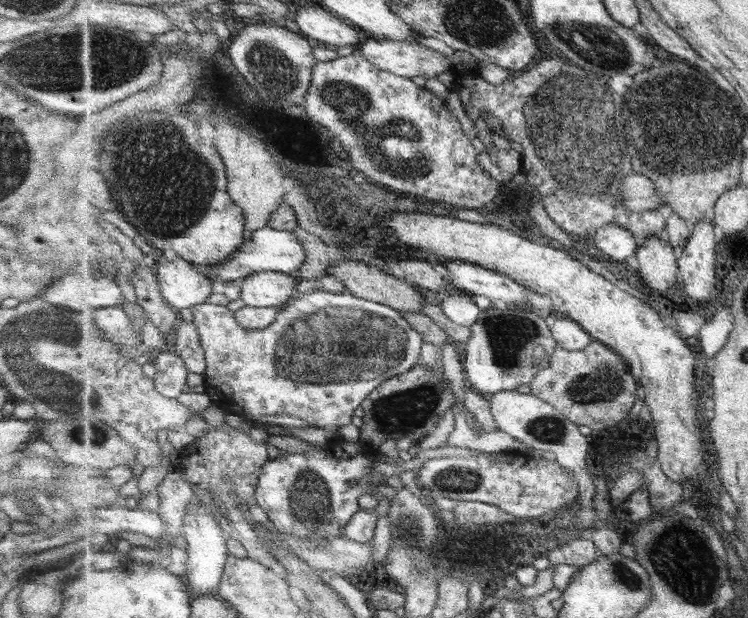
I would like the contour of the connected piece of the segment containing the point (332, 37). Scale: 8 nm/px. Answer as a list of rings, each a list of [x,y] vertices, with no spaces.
[[[303,4],[294,9],[291,18],[300,29],[300,32],[309,38],[321,43],[334,44],[337,47],[351,45],[360,46],[359,32],[345,24],[342,17],[335,15],[323,6]]]

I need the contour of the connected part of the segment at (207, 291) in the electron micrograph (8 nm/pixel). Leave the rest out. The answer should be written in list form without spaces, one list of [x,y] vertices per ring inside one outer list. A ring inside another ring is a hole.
[[[160,253],[155,258],[156,272],[163,298],[175,308],[191,308],[207,303],[213,294],[213,280],[195,268],[195,264],[177,255],[167,261]]]

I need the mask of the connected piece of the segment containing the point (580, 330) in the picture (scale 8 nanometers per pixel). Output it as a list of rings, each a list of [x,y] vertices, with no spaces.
[[[554,312],[545,313],[546,323],[550,326],[558,346],[579,352],[585,350],[594,338],[577,322],[569,317],[553,316]]]

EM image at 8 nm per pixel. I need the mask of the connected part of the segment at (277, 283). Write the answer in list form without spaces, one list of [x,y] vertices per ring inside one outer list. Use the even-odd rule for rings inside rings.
[[[258,272],[243,279],[241,300],[246,306],[281,306],[295,294],[300,278],[283,272]]]

